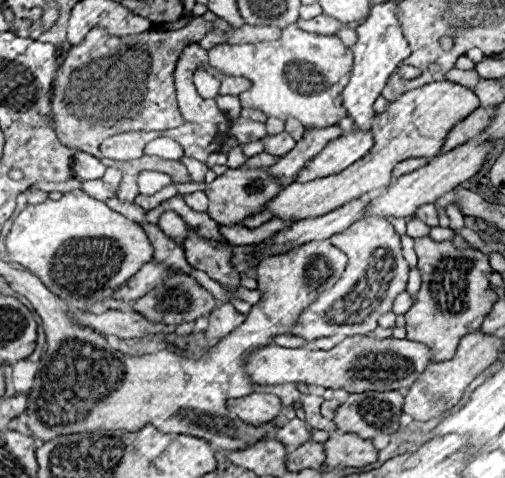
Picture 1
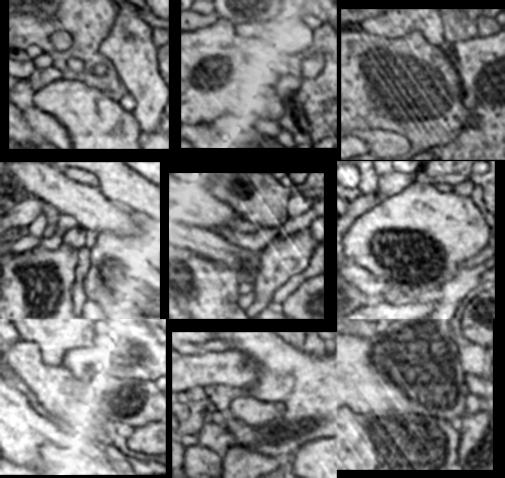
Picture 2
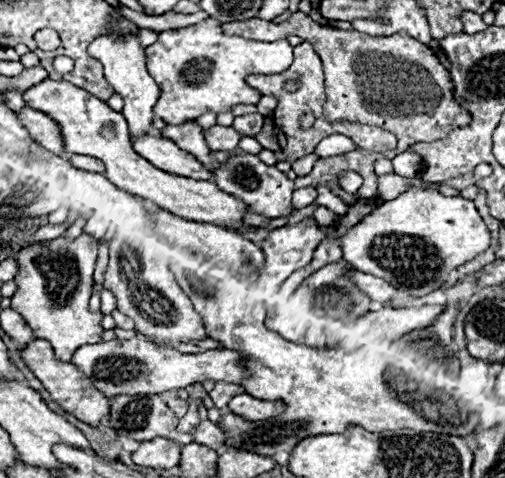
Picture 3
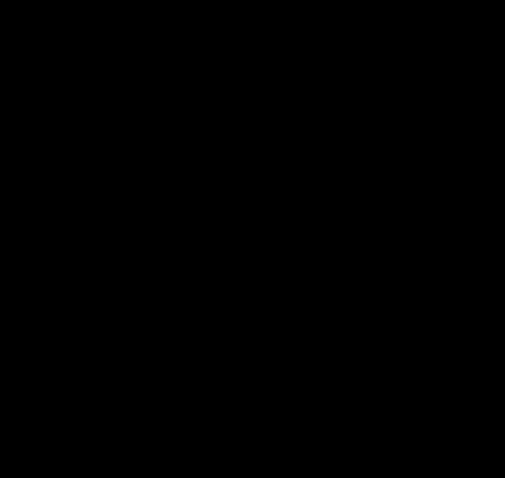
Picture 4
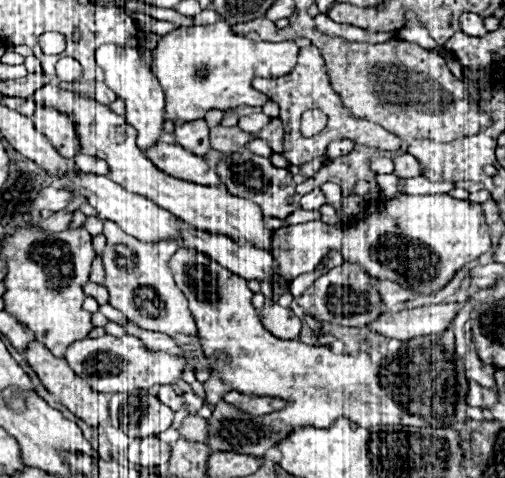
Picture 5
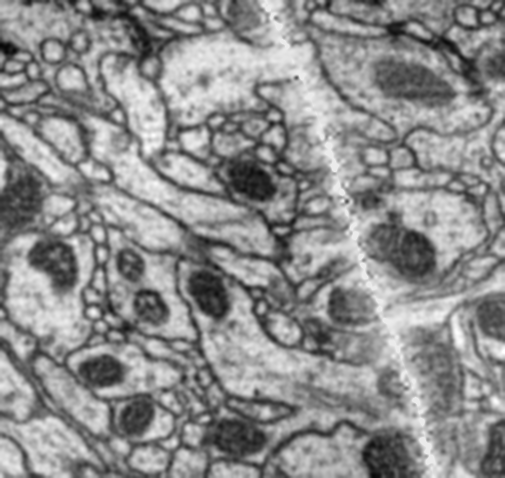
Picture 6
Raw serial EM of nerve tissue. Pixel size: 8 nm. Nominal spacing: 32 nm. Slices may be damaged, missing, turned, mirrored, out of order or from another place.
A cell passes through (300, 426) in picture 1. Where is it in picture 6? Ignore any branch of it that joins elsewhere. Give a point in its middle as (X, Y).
(193, 434)

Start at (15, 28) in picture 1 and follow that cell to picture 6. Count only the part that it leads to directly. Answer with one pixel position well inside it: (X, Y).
(465, 16)

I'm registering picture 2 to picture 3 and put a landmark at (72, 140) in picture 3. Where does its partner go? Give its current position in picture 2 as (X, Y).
(83, 141)

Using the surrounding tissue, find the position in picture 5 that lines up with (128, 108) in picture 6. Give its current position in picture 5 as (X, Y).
(126, 101)

